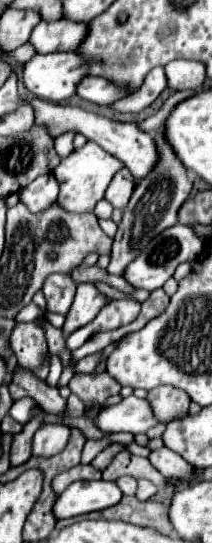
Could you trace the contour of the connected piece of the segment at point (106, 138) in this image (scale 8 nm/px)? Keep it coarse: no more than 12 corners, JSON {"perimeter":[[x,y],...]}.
{"perimeter":[[33,97],[52,137],[78,131],[118,157],[140,181],[160,161],[138,123]]}

